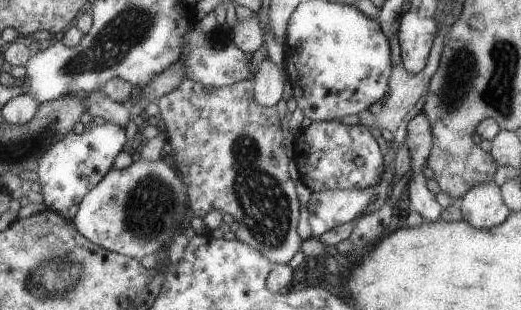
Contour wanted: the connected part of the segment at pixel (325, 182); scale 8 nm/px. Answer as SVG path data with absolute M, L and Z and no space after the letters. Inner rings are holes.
M336 120L312 121L293 138L293 160L299 180L311 191L362 190L375 187L382 174L380 150L363 125L346 125Z

